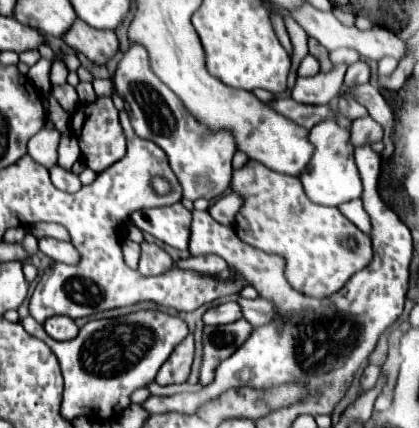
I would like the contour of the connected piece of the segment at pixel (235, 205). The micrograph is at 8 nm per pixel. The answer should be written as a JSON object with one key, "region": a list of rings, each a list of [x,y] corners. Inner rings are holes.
{"region":[[[231,192],[231,194],[221,196],[221,198],[213,204],[213,206],[209,208],[209,214],[211,214],[217,222],[221,222],[221,224],[233,226],[235,214],[241,210],[241,206],[243,206],[243,198],[241,198],[239,194],[235,194],[235,192]]]}

